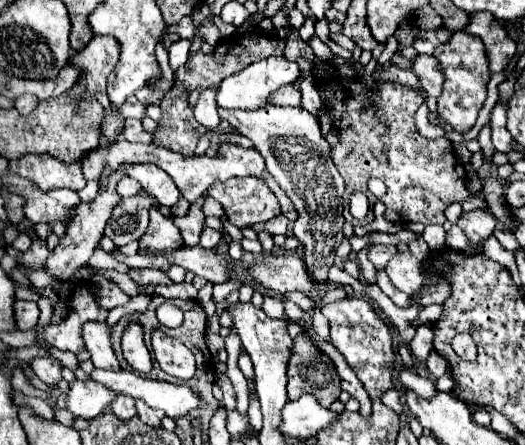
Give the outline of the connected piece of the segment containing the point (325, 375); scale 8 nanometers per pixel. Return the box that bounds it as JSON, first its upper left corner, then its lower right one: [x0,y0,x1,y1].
[288,332,342,408]

